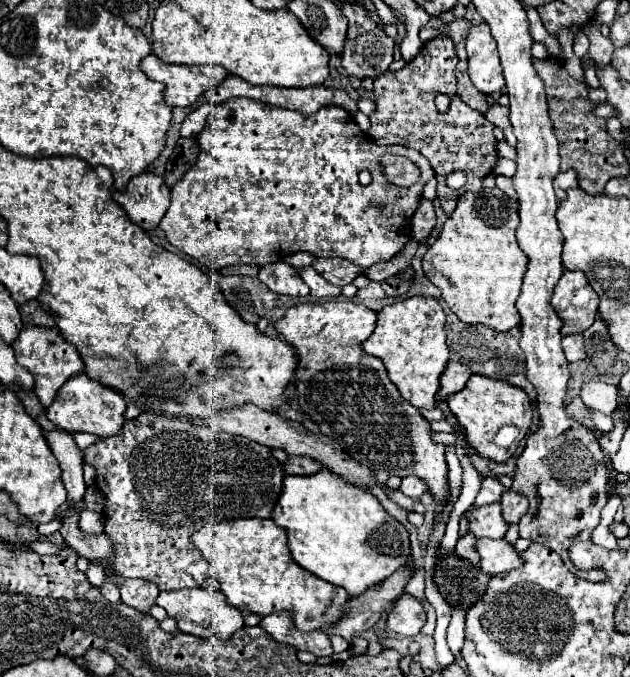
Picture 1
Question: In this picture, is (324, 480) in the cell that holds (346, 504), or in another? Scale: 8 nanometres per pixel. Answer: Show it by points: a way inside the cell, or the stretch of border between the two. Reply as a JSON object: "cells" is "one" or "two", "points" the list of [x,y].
{"cells":"one","points":[[331,496]]}

